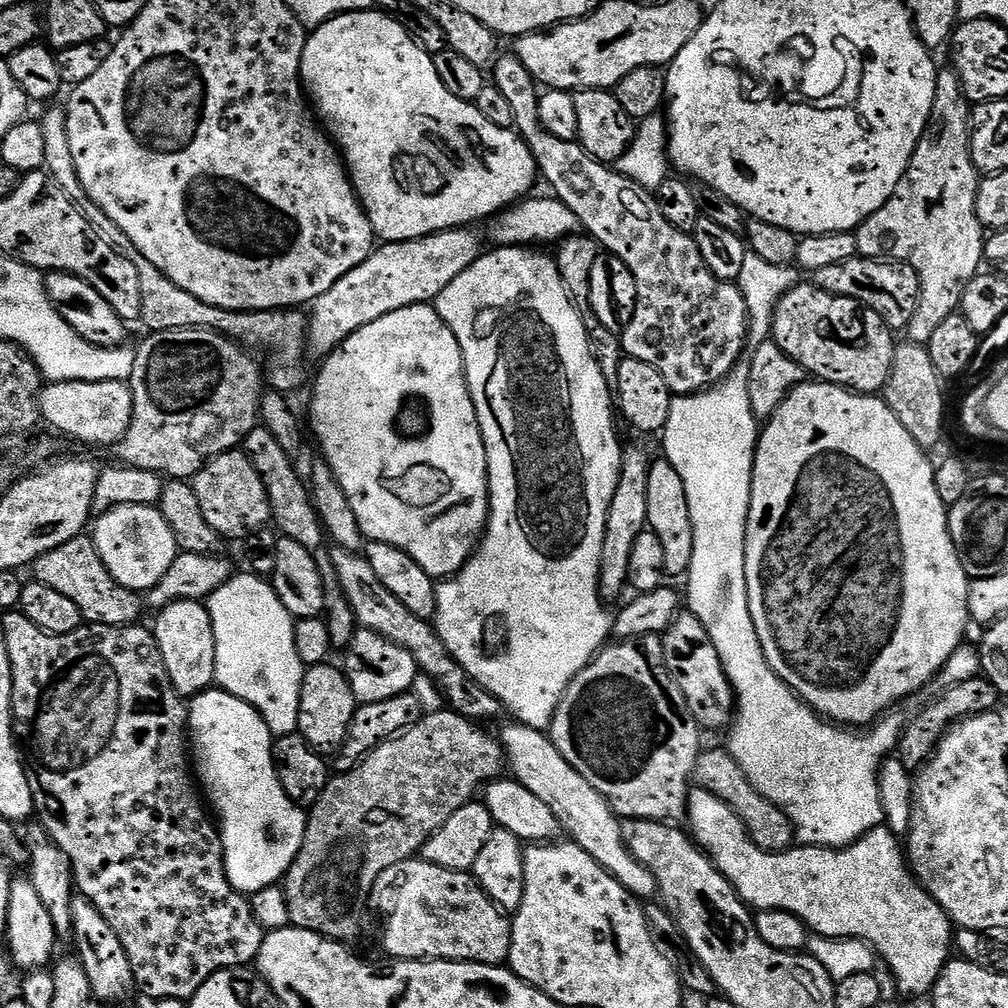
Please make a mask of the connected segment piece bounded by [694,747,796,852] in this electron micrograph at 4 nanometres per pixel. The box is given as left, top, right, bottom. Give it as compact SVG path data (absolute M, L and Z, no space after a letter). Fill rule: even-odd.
M723 747L712 748L709 752L708 749L701 751L696 760L694 780L699 787L710 790L714 798L722 798L722 802L726 802L726 806L734 810L736 817L748 827L748 834L753 842L763 852L787 852L793 847L796 840L796 829L792 827L790 818L786 818L786 814L778 810L778 806L774 806L769 800L762 798L758 790L754 790L742 766Z

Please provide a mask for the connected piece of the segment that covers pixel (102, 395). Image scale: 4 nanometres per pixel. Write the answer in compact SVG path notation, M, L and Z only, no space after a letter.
M58 380L48 382L40 390L40 414L43 423L57 428L64 436L72 440L81 440L84 444L108 444L114 446L121 440L130 426L132 417L132 390L125 381L107 380L106 382L82 382L81 380Z

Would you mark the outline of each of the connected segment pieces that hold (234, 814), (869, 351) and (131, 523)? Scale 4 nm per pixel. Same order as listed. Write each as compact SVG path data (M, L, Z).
M213 686L191 697L187 710L186 732L194 753L194 772L214 816L216 811L215 819L218 821L220 841L224 847L224 869L228 881L237 892L245 894L257 892L271 884L280 884L296 861L298 850L302 850L308 817L305 809L295 804L286 794L286 790L282 790L282 782L278 778L272 757L272 731L260 716L260 711L219 686Z
M801 282L778 302L771 339L775 340L785 354L798 361L809 377L825 384L836 384L840 388L848 389L849 392L880 394L890 378L896 353L897 341L892 340L892 336L894 332L888 327L888 323L865 304L859 304L854 298L830 294L817 288L815 283Z
M118 506L101 512L95 517L90 539L96 543L96 552L115 580L141 594L159 584L178 555L172 527L156 506Z

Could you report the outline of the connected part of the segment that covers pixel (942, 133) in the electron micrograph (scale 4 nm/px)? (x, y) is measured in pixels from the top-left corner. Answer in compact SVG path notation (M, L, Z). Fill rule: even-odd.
M941 67L936 74L934 106L930 110L928 125L910 158L906 174L902 174L902 182L898 182L886 206L870 214L870 218L863 220L855 231L858 238L858 253L861 257L903 262L909 264L918 274L920 301L918 310L914 310L914 318L910 318L906 329L907 339L914 344L928 345L930 338L934 338L934 334L938 331L938 326L942 326L946 318L957 315L966 286L981 271L980 264L985 263L986 230L980 224L976 209L982 176L976 171L972 161L971 118L970 101L964 93L964 87L955 68Z

